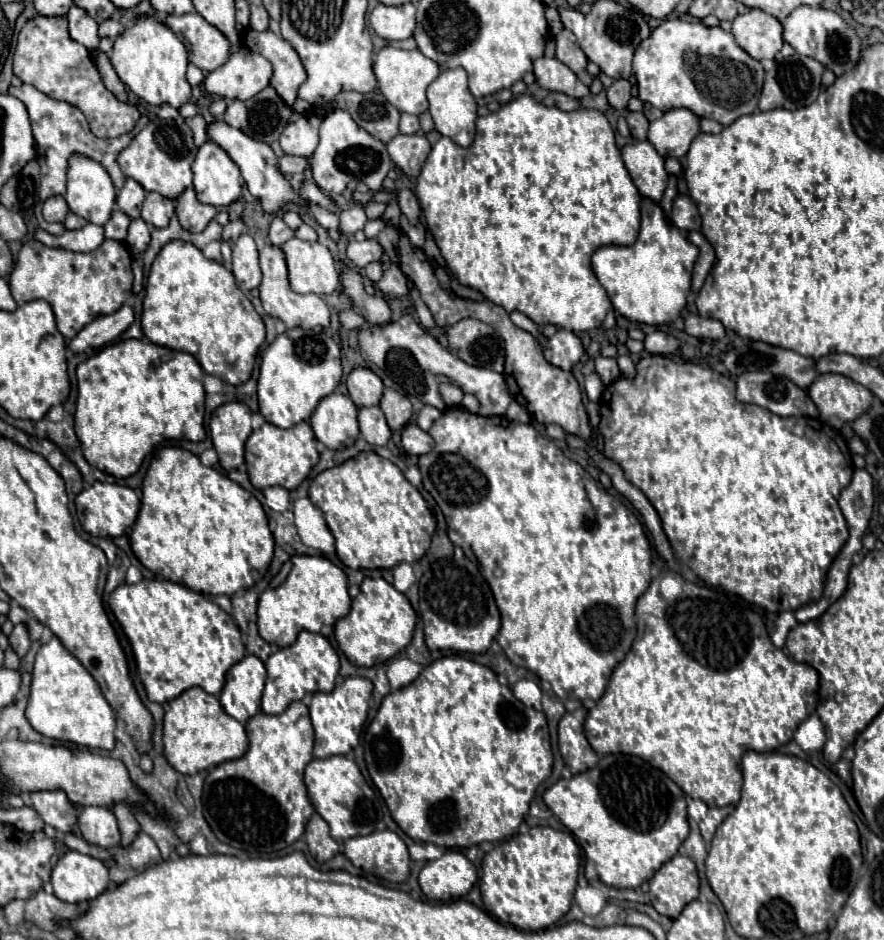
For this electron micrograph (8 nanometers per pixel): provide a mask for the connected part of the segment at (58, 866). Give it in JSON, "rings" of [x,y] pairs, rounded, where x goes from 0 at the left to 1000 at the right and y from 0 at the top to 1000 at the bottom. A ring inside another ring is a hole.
{"rings":[[[76,905],[62,918],[58,939],[69,959],[89,961],[107,956],[126,941],[126,935],[123,924],[114,914],[89,905]]]}

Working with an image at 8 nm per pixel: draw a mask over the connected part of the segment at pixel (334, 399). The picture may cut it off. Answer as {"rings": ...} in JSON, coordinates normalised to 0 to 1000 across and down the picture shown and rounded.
{"rings":[[[379,416],[365,422],[352,441],[352,454],[370,478],[390,478],[406,465],[404,431],[388,418]]]}

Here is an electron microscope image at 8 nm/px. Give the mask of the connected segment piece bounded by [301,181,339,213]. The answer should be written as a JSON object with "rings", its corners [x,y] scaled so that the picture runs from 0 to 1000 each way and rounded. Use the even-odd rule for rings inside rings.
{"rings":[[[345,193],[343,195],[343,201],[340,201],[340,207],[345,210],[345,212],[350,212],[350,214],[354,214],[354,216],[359,216],[361,220],[365,220],[365,222],[370,222],[370,224],[374,224],[374,227],[381,227],[383,224],[383,218],[381,218],[381,214],[377,214],[374,210],[370,210],[354,193]]]}

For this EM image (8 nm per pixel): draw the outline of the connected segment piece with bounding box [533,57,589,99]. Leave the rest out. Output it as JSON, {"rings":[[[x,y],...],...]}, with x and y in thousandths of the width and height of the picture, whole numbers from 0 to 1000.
{"rings":[[[612,61],[612,63],[603,65],[603,78],[605,78],[607,88],[614,95],[632,97],[632,99],[639,99],[639,101],[653,103],[653,105],[666,101],[666,95],[655,86],[655,82],[644,71],[639,71],[635,65],[630,65],[628,61],[626,63]]]}

